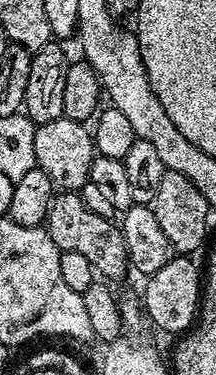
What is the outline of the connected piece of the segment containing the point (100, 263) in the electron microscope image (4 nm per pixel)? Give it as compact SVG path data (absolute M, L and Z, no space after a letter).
M60 192L53 197L48 206L46 229L50 240L54 240L60 251L78 252L86 256L86 260L90 260L92 269L101 279L116 284L124 273L129 273L126 240L119 225L111 218L98 216L98 212L90 212L90 208L86 208L86 204L80 199L79 193Z

